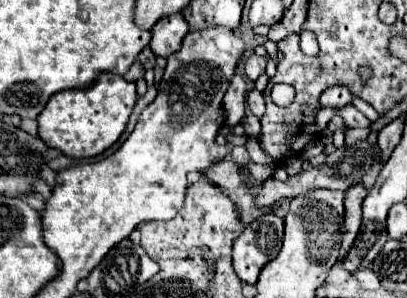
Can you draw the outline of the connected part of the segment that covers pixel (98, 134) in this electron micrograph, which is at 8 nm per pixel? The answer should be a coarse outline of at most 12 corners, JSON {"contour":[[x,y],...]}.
{"contour":[[100,74],[54,94],[38,134],[70,158],[126,130],[134,82]]}

